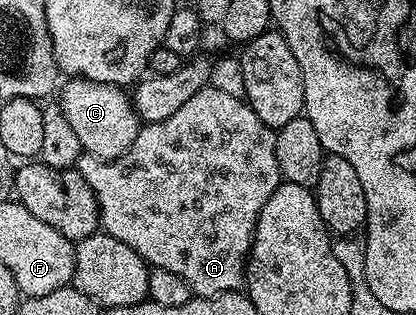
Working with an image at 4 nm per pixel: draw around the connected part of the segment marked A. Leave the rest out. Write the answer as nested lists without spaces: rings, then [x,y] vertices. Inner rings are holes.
[[[207,87],[196,91],[176,115],[143,124],[132,147],[115,161],[102,161],[82,152],[76,168],[96,195],[104,232],[128,243],[147,265],[179,276],[193,296],[215,297],[243,288],[258,216],[272,191],[283,184],[274,135],[275,130],[267,127],[243,98]]]

